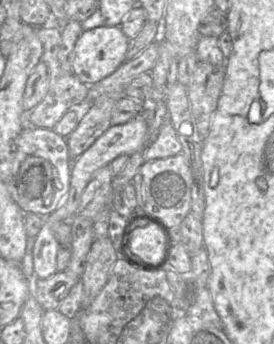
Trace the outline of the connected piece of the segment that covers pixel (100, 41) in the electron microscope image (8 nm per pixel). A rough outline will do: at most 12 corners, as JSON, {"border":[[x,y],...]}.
{"border":[[120,26],[83,31],[73,74],[88,86],[126,61]]}

